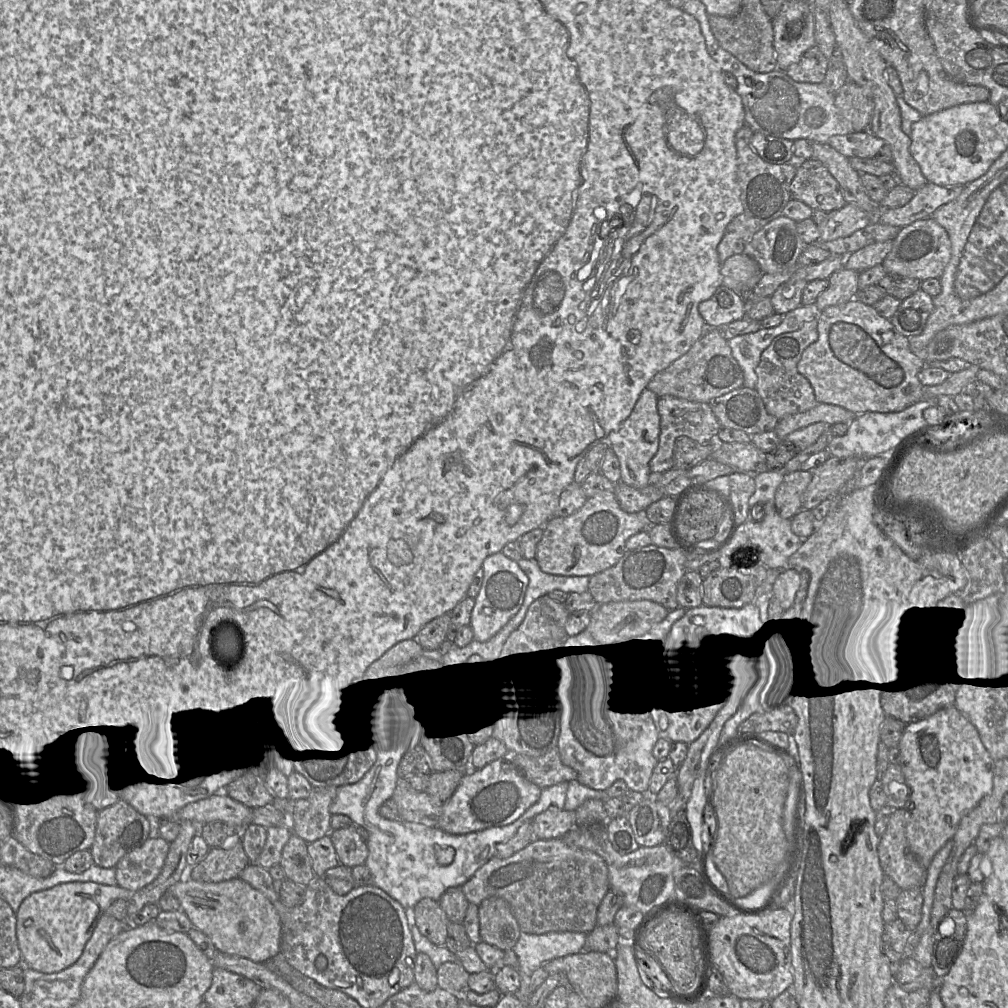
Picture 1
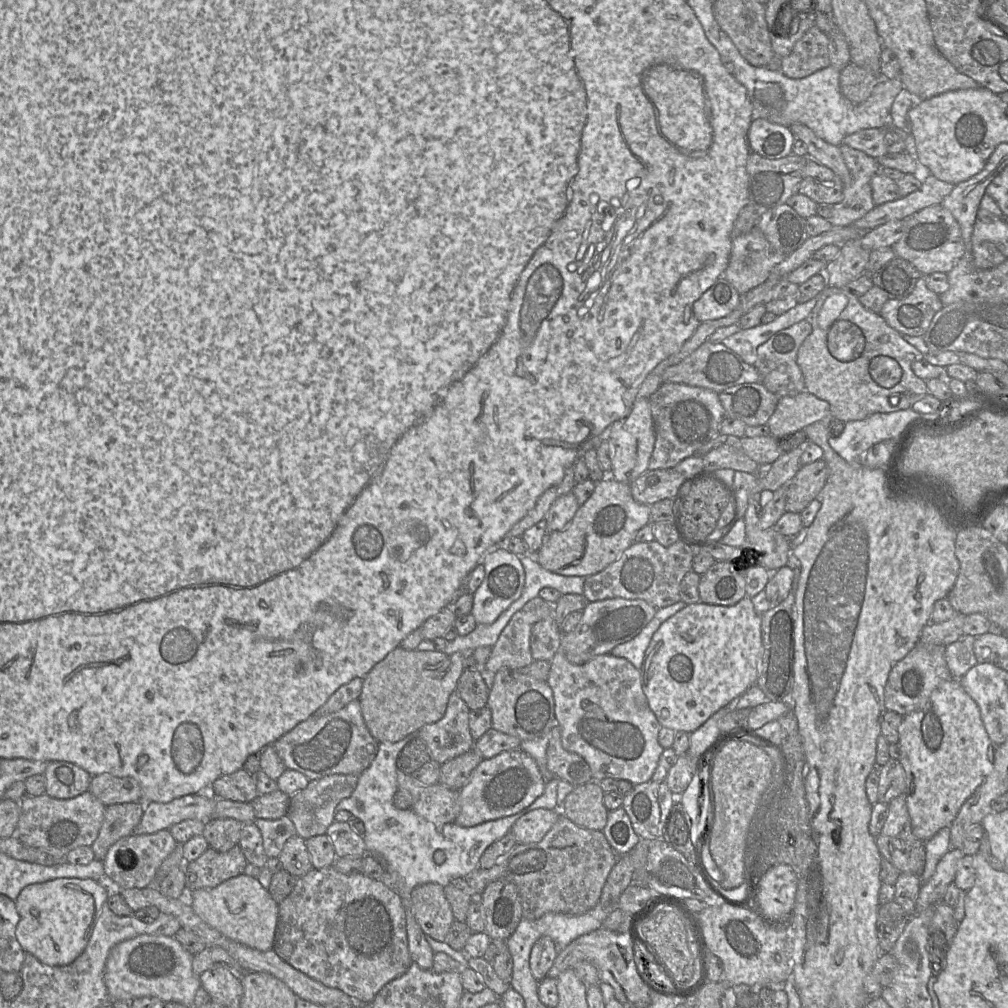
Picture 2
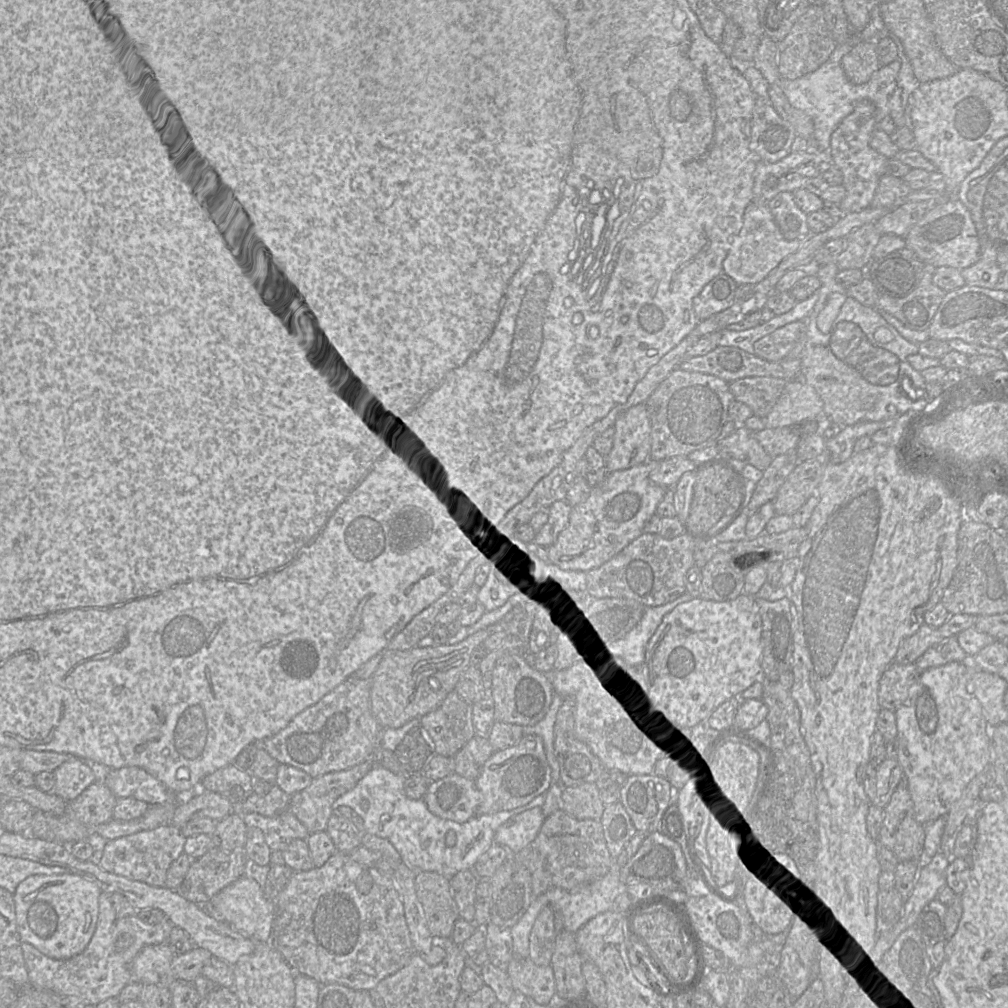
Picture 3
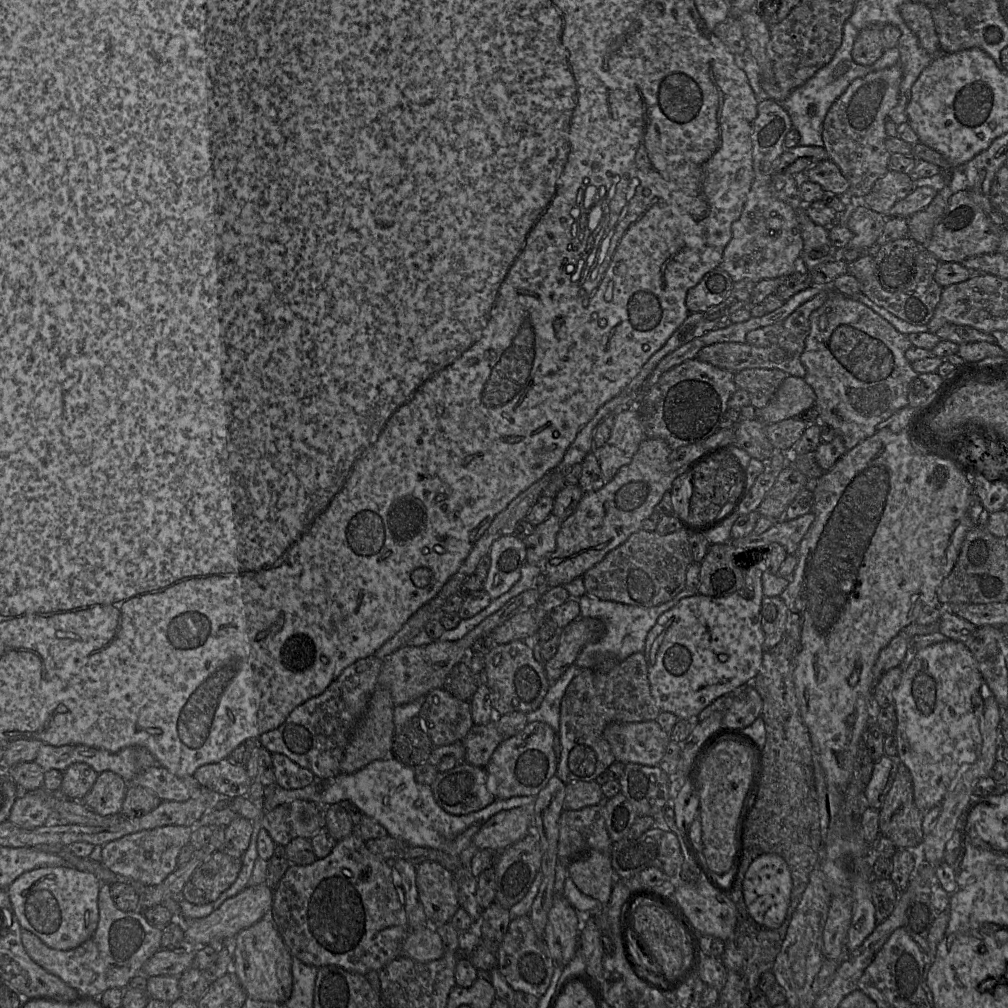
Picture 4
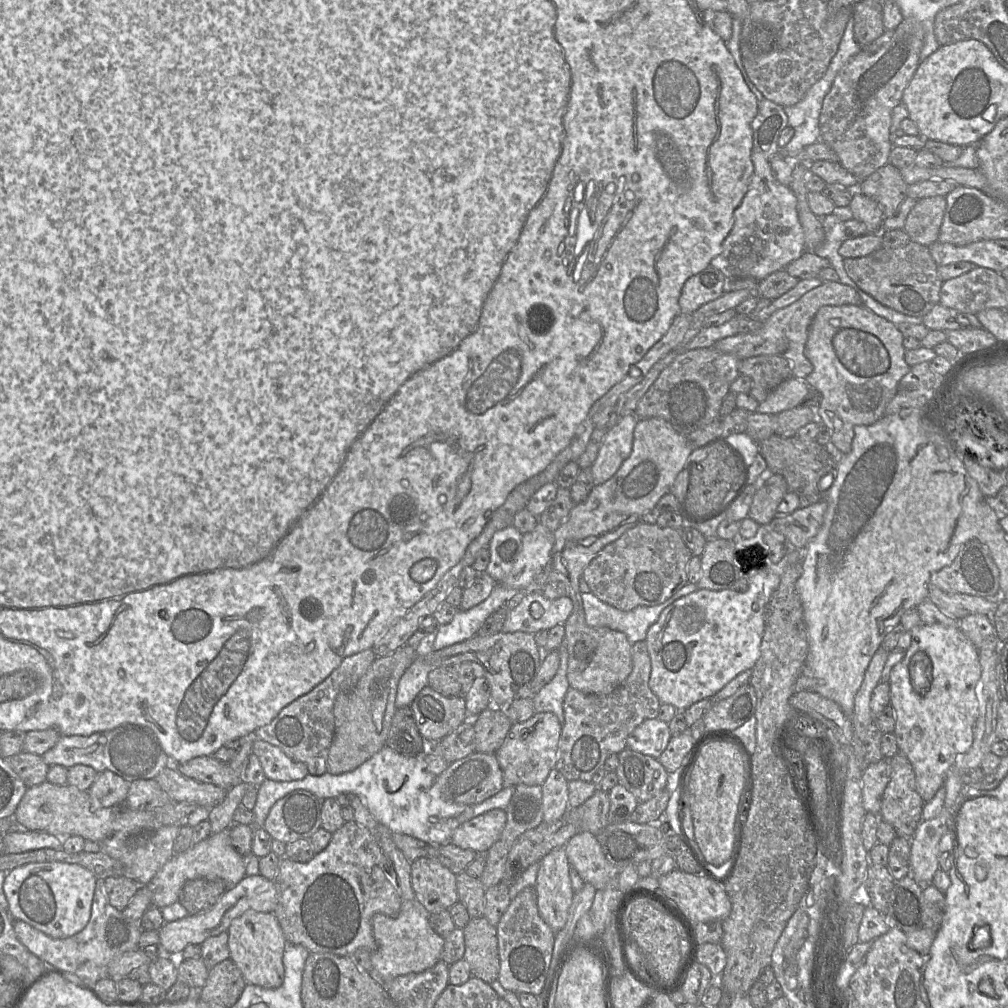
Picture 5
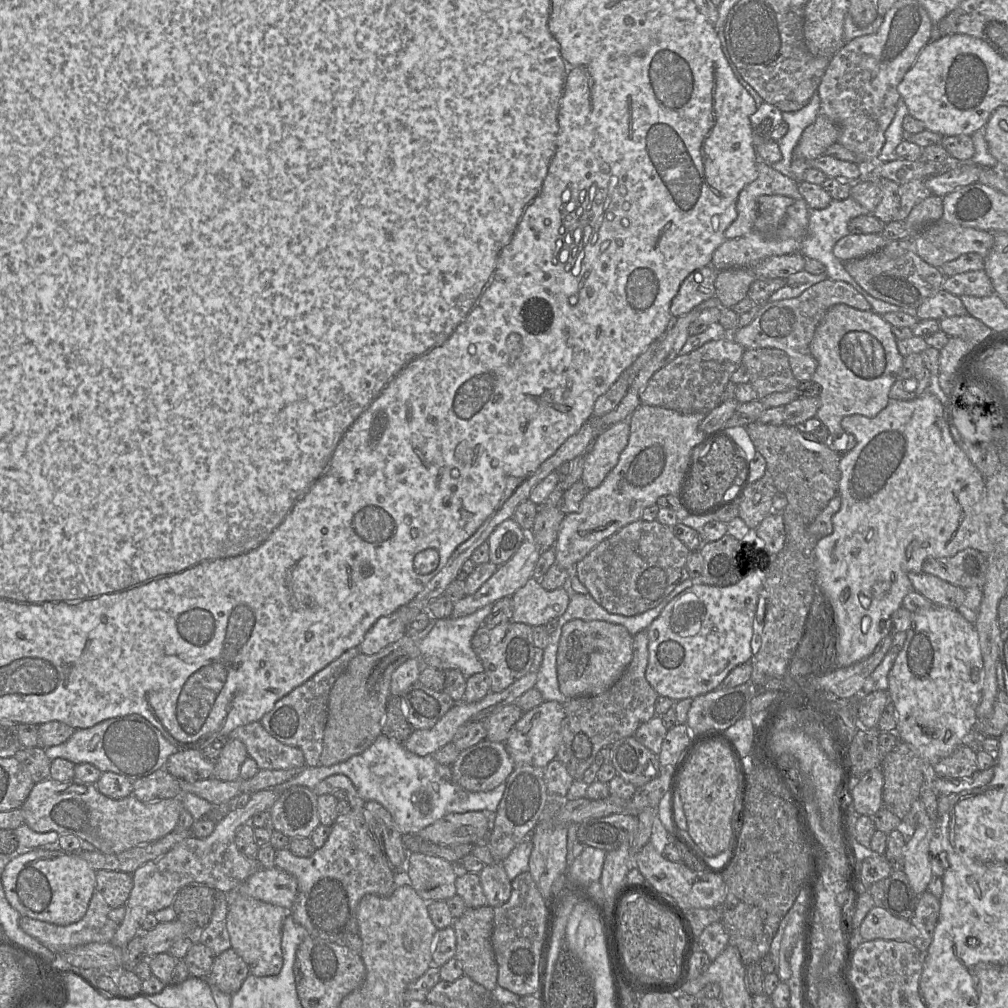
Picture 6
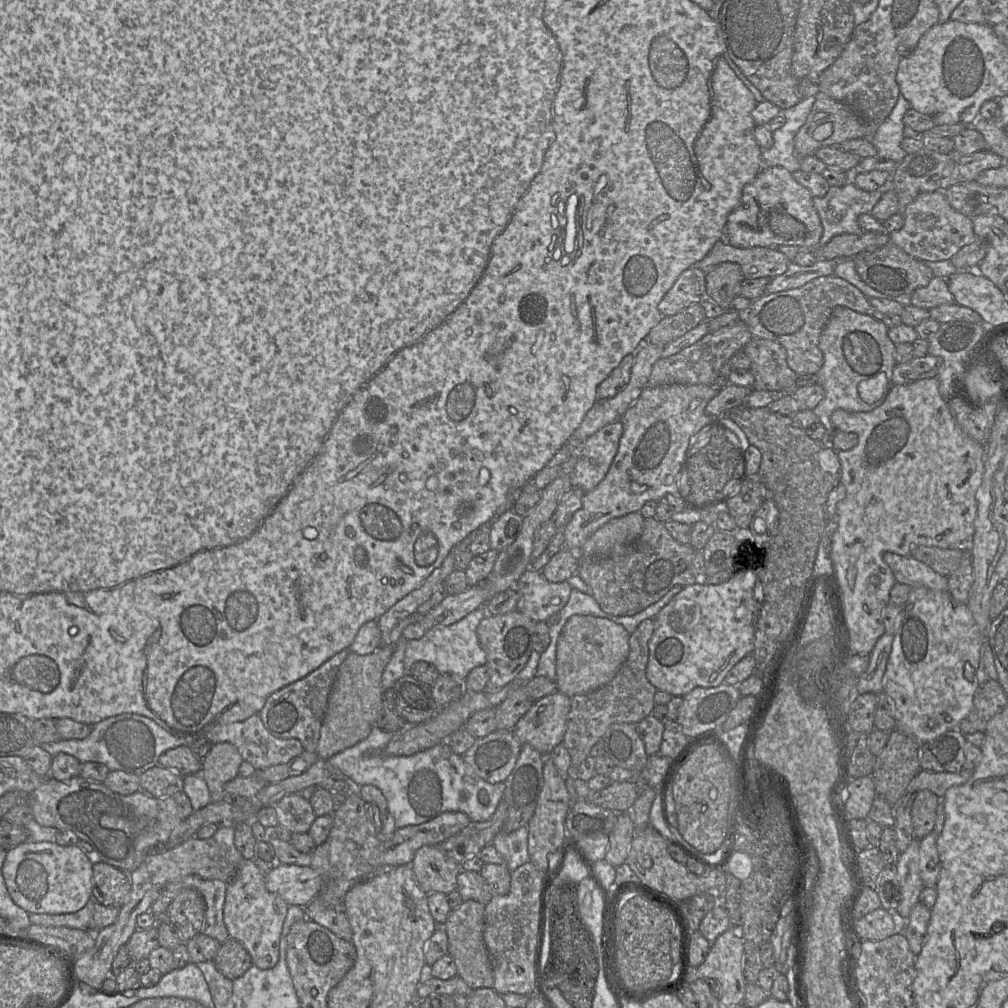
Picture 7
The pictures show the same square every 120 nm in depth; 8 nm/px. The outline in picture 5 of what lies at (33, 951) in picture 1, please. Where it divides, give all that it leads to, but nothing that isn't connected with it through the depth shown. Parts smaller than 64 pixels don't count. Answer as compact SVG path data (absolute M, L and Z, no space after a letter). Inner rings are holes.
M63 862L29 863L7 872L3 891L9 904L9 914L55 939L64 939L87 925L97 878L88 869Z

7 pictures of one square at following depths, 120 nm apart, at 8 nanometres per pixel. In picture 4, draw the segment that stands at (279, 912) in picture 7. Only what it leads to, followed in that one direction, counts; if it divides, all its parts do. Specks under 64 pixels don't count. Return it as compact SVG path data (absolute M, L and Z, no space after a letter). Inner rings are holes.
M270 917L242 930L229 944L232 971L248 997L275 1003L284 1003L290 998L293 989L292 955Z

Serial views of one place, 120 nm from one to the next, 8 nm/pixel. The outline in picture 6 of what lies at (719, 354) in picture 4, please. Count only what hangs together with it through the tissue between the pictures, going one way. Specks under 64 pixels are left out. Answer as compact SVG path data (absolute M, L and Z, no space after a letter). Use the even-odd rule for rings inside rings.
M827 278L821 282L814 284L805 290L800 296L796 298L783 299L778 301L768 301L758 306L758 312L754 320L747 326L740 327L734 332L729 332L732 339L747 349L757 348L777 348L783 350L789 359L790 367L793 375L799 382L805 382L812 380L812 377L817 368L817 361L813 357L810 344L814 337L815 331L826 312L834 305L846 304L850 307L861 311L871 311L871 305L869 302L852 287L850 284L831 280Z

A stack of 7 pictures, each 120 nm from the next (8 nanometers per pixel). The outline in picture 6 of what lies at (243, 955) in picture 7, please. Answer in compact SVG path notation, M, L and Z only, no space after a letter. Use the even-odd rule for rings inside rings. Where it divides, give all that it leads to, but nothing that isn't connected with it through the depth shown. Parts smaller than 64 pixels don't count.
M231 947L215 957L207 981L211 987L232 996L249 974L247 964Z

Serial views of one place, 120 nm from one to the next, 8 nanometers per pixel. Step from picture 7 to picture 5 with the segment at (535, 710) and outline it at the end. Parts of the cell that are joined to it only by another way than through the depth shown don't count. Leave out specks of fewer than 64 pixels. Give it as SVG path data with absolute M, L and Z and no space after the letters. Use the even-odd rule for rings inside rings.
M551 712L535 713L528 720L513 724L500 748L495 752L503 774L504 787L524 784L541 786L558 759L561 724Z

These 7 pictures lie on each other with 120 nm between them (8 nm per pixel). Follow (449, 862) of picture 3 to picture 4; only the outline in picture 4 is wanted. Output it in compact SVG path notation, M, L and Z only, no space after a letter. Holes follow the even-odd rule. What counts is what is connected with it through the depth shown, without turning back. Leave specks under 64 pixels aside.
M391 756L373 761L350 775L338 774L324 782L315 778L310 785L300 789L287 790L276 783L264 787L262 809L270 812L296 799L312 801L323 808L348 800L363 815L383 826L388 835L411 846L433 848L454 856L461 855L471 847L473 836L496 813L535 804L534 796L517 796L495 800L485 808L466 815L449 814L435 801L431 786L417 783L414 768L403 765Z

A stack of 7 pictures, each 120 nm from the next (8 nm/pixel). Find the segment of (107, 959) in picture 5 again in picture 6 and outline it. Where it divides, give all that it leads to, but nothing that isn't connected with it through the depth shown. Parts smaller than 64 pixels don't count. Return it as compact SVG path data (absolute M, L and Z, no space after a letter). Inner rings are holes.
M95 891L89 902L86 914L78 922L66 926L59 926L32 919L30 917L21 916L19 925L25 933L37 939L51 952L57 954L92 942L111 943L118 928L118 924L108 917L110 910L111 907L108 906L101 894Z

